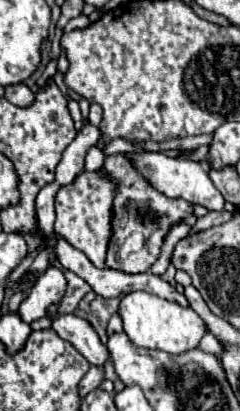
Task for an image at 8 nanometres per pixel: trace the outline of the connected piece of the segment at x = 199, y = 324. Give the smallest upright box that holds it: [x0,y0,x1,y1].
[118,292,206,354]

